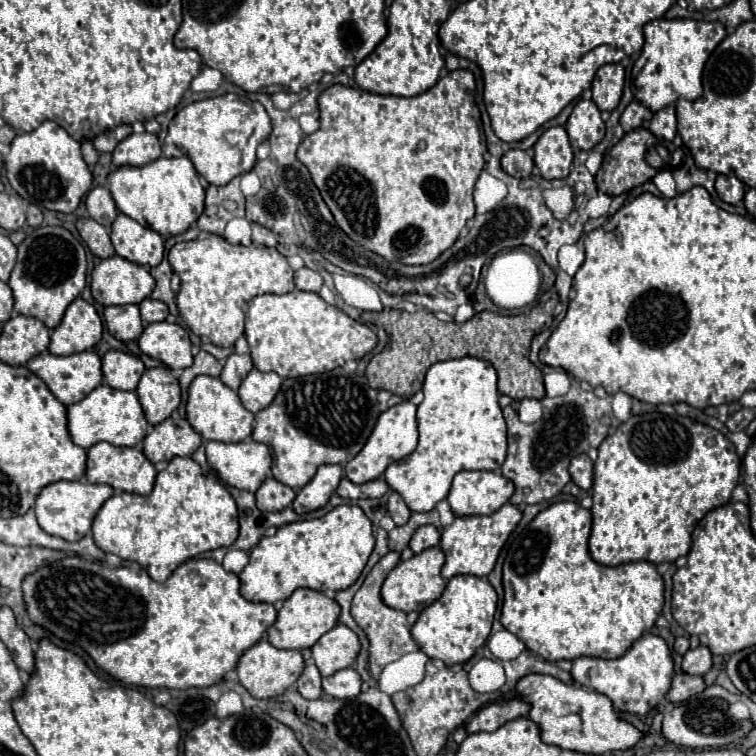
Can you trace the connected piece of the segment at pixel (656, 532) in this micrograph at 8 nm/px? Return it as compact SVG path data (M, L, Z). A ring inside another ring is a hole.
M661 412L631 416L615 434L601 442L595 460L591 488L593 528L589 536L591 558L605 566L619 566L635 560L647 560L651 564L675 562L679 556L685 556L691 546L693 526L709 510L731 500L731 492L739 484L739 466L731 440L707 424Z

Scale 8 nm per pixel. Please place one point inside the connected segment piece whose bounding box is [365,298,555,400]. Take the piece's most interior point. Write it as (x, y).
(417, 340)

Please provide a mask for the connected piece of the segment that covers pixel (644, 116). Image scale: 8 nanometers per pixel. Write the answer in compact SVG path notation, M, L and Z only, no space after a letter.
M633 100L633 102L625 108L625 112L621 114L619 124L621 124L621 128L623 128L625 132L629 132L629 130L641 128L641 126L647 126L647 122L649 122L651 118L653 118L653 112L651 112L649 108L645 108L645 106L641 106L637 100Z

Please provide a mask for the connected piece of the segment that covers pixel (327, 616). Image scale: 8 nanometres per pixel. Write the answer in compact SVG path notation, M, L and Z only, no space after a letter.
M297 588L285 602L283 608L277 612L275 624L271 624L265 632L267 642L273 644L275 648L287 648L287 650L303 650L311 648L321 634L329 632L339 618L341 608L337 606L335 600L327 598L323 592L309 590L309 588Z

